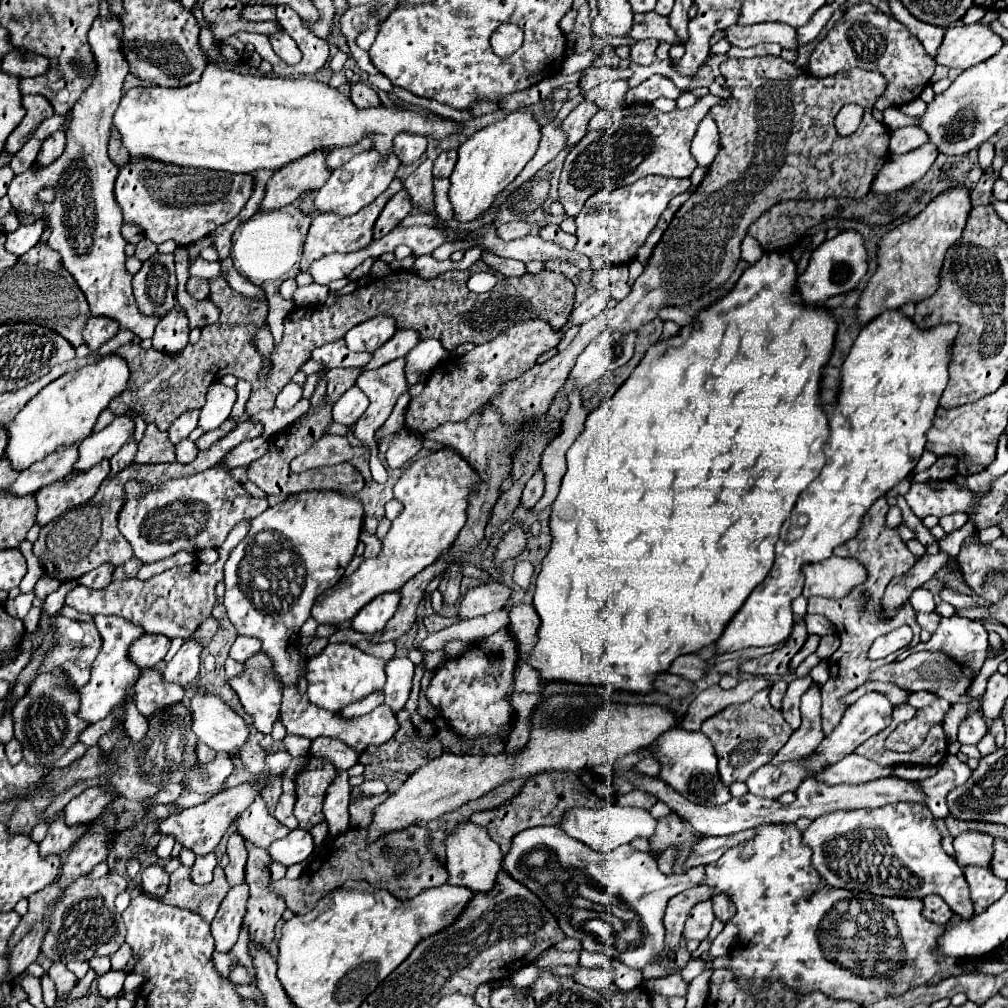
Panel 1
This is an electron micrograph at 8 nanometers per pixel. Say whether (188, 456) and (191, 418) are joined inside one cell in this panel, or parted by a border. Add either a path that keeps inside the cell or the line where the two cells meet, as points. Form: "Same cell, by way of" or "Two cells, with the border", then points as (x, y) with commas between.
Two cells, with the border (175, 445), (178, 445), (182, 440), (188, 438)

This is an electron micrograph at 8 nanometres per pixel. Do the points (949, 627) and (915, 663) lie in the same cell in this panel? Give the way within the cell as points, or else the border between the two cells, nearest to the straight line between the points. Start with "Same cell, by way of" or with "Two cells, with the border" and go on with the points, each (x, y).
Two cells, with the border (895, 662), (902, 662), (904, 658), (908, 658), (914, 652), (939, 652), (954, 660), (963, 669), (972, 669), (974, 673)

